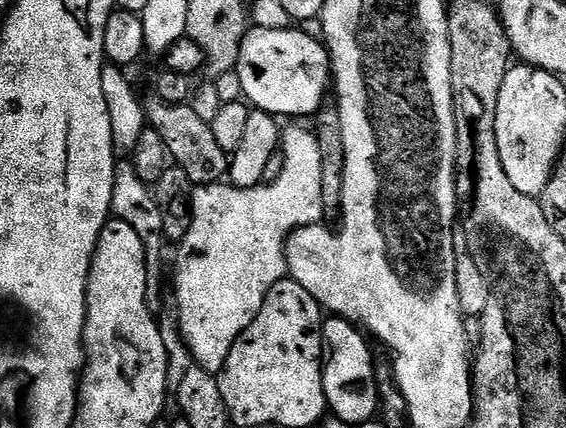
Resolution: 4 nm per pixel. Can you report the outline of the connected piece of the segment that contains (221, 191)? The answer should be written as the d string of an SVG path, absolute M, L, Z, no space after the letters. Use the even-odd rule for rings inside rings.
M287 127L282 131L282 154L284 164L282 165L282 173L278 176L278 181L273 183L264 183L259 187L233 187L231 185L220 185L215 188L216 203L198 203L193 202L192 206L192 224L189 233L185 239L179 243L176 255L176 307L180 310L178 314L178 324L180 334L187 343L195 366L210 372L214 376L219 376L224 369L224 362L230 353L230 349L235 345L236 338L243 333L246 328L252 324L254 317L258 317L258 313L264 304L264 298L270 293L270 289L274 289L274 285L278 285L278 281L282 281L288 275L288 262L284 256L284 246L289 235L293 231L297 231L300 227L311 227L319 224L325 218L324 202L322 201L322 149L316 140L315 130L304 127Z

